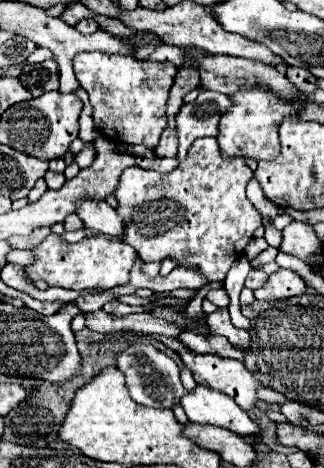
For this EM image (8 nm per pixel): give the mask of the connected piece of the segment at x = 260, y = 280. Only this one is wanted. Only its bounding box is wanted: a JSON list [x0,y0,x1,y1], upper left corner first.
[246,270,268,290]

